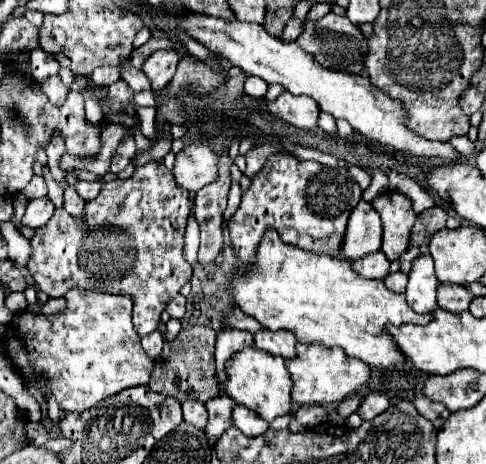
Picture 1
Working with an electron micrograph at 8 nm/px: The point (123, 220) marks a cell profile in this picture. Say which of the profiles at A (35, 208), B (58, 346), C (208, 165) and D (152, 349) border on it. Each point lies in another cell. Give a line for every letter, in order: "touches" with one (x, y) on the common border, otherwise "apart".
A: touches (47, 222)
B: touches (112, 294)
C: touches (177, 185)
D: touches (150, 332)

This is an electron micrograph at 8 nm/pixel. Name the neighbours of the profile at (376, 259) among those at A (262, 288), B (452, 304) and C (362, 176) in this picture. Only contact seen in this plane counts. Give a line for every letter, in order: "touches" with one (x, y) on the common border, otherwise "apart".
A: touches (362, 275)
B: apart
C: apart

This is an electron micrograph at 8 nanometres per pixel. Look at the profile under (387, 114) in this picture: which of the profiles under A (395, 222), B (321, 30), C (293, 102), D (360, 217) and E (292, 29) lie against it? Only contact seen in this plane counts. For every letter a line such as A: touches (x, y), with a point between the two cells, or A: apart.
A: apart
B: touches (324, 65)
C: touches (306, 96)
D: apart
E: touches (286, 39)

